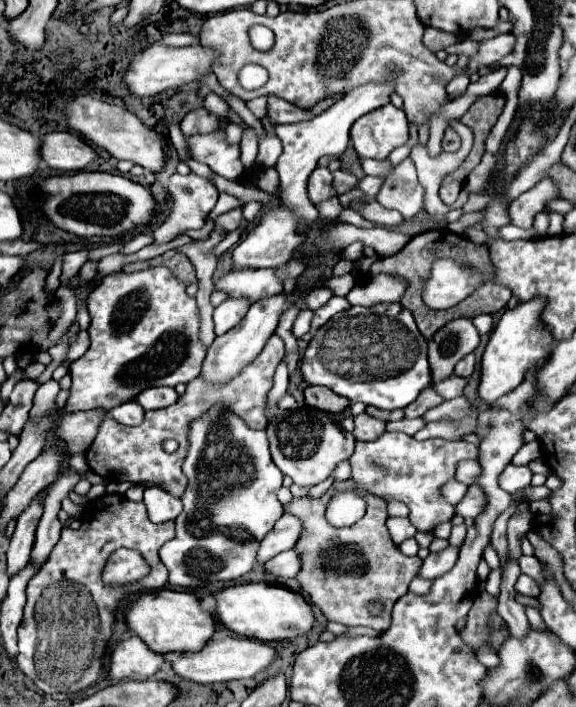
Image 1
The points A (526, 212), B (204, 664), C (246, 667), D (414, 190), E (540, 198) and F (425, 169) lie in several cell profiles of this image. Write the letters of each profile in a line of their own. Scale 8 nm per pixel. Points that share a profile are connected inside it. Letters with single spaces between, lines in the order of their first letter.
A E
B C
D
F

